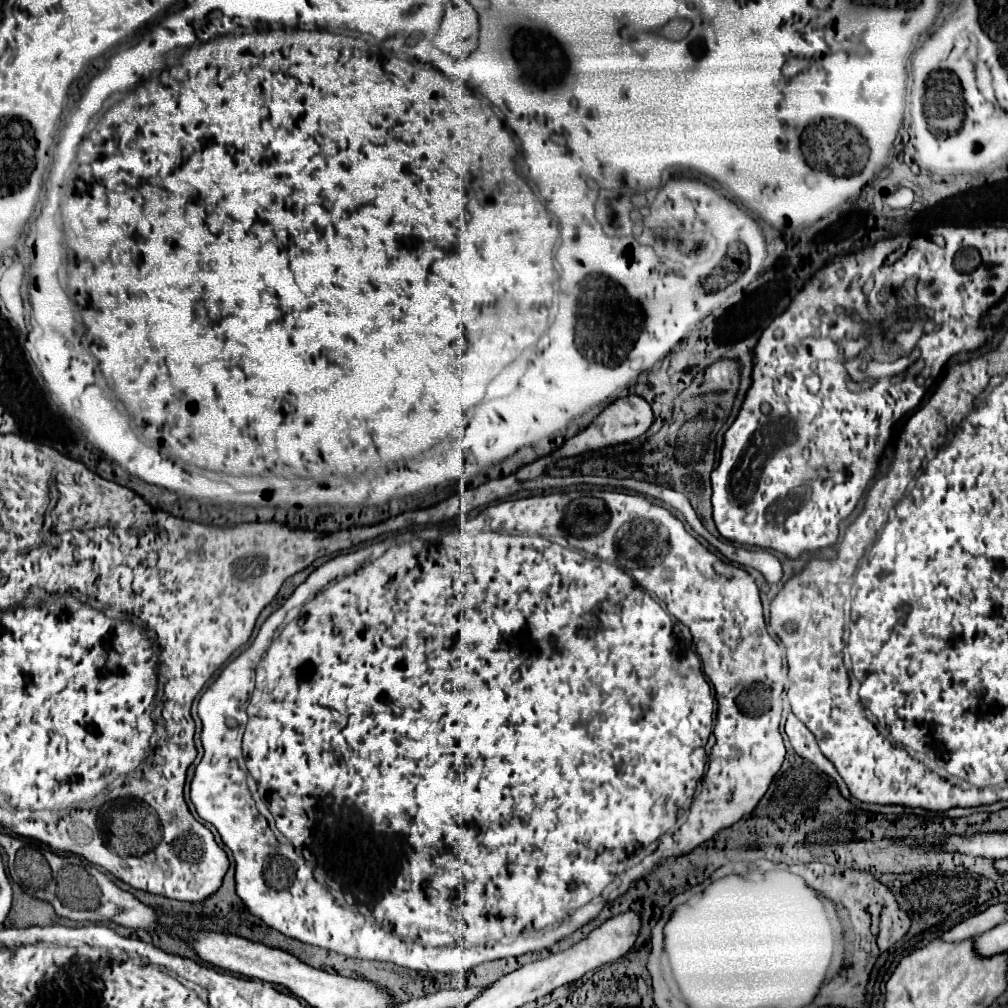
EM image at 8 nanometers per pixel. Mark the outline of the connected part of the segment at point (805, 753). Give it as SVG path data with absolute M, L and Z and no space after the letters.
M788 714L788 720L786 720L786 734L788 734L788 738L790 738L794 750L796 750L802 758L814 762L822 772L826 772L830 778L836 780L840 792L842 792L846 798L852 798L850 792L848 792L848 788L846 788L846 784L844 784L844 780L842 780L840 774L836 772L836 768L834 768L834 766L830 764L830 760L820 752L814 734L812 734L794 714Z

